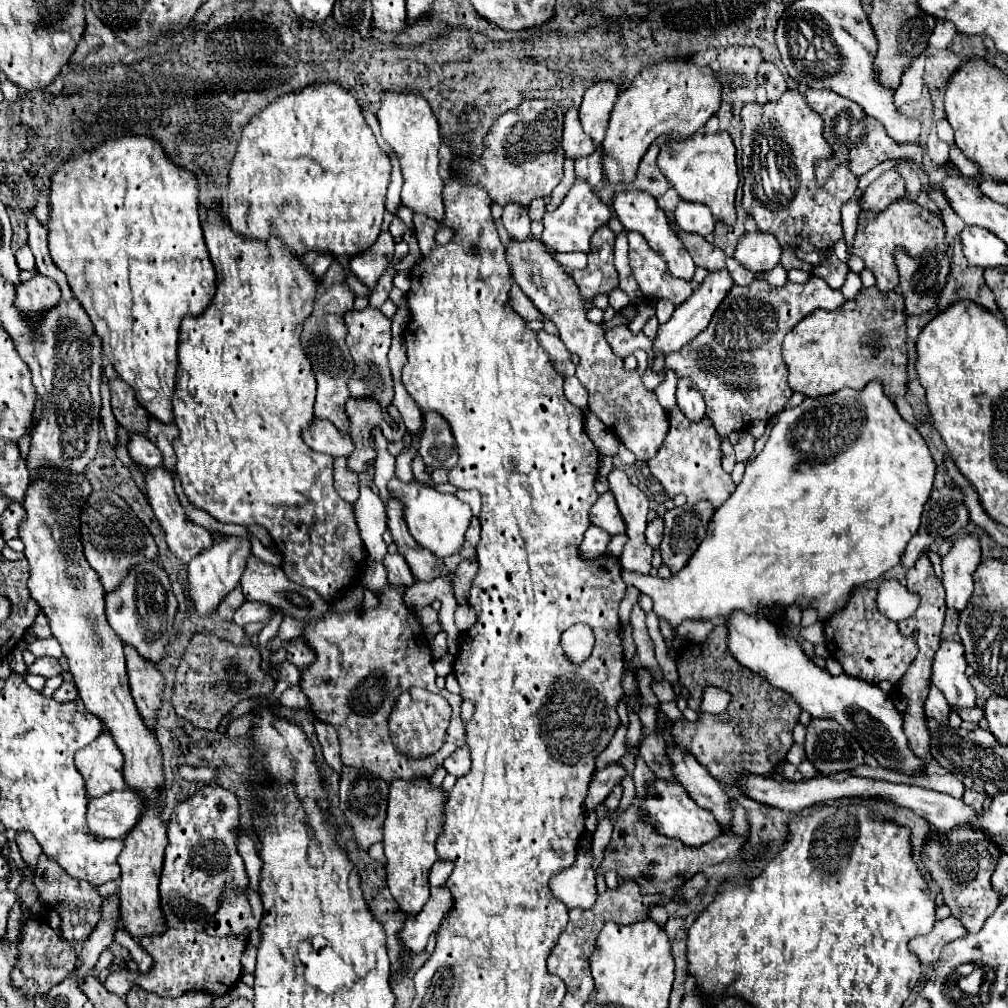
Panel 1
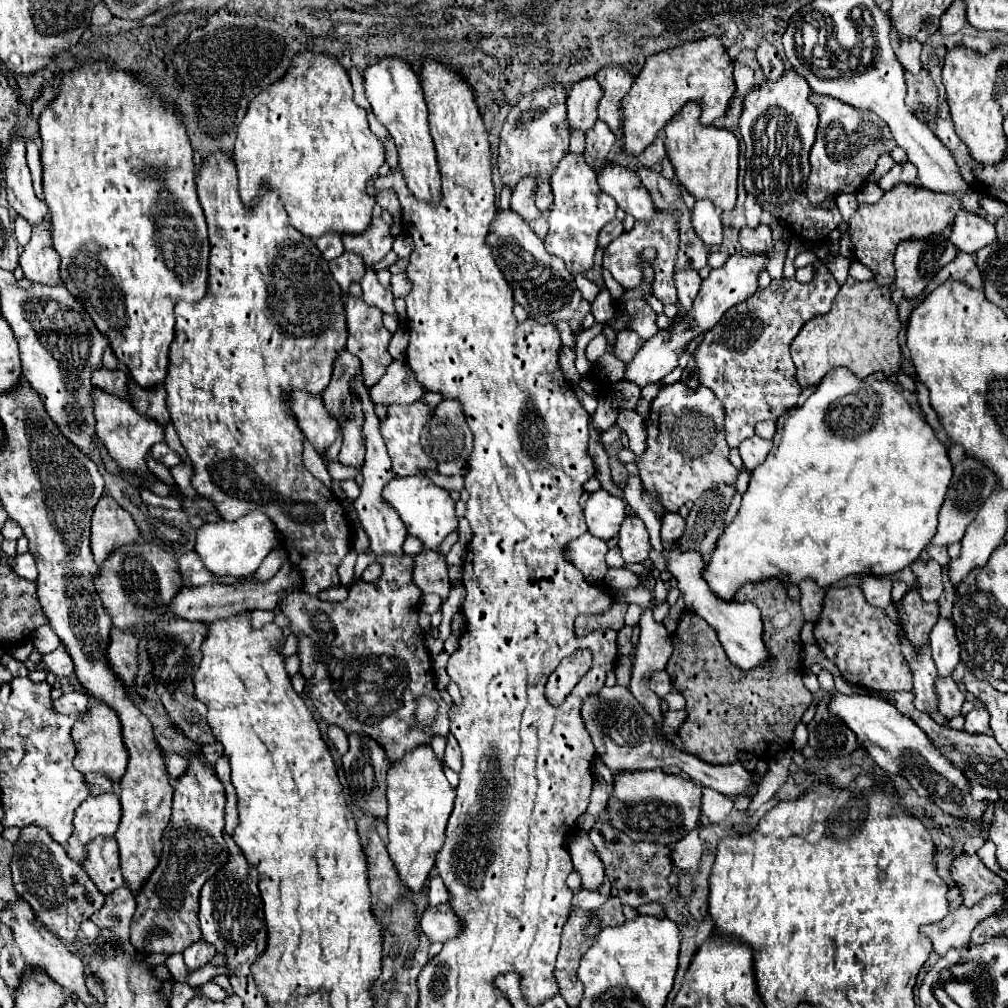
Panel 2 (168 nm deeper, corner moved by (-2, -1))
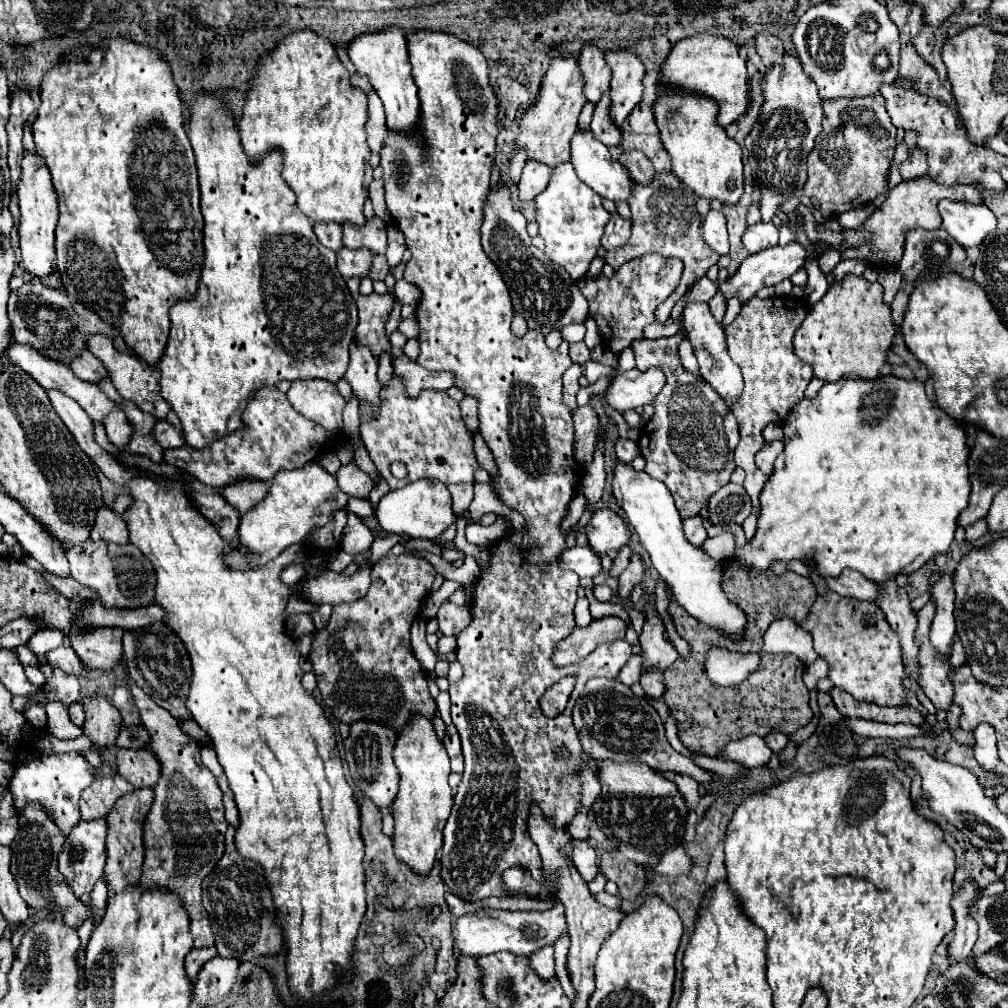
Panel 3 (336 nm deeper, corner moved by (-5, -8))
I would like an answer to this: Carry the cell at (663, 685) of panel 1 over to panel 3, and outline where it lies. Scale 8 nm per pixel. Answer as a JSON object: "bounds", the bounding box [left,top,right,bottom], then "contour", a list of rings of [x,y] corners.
{"bounds":[640,668,664,698],"contour":[[[652,668],[652,670],[642,672],[640,684],[642,684],[646,694],[650,694],[654,698],[662,698],[662,694],[664,694],[664,674],[662,674],[662,670]]]}

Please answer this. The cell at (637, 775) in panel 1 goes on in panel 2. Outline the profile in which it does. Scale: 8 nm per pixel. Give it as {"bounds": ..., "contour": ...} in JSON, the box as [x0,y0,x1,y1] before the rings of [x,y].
{"bounds":[664,692,686,710],"contour":[[[670,692],[664,698],[669,710],[681,710],[686,707],[686,701],[682,695],[677,692]]]}

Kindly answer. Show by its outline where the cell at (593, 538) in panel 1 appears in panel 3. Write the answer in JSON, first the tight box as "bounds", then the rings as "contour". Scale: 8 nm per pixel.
{"bounds":[558,546,600,578],"contour":[[[574,546],[570,550],[564,550],[558,558],[558,566],[562,570],[572,570],[576,572],[580,578],[588,576],[594,578],[600,572],[600,558],[596,556],[596,552],[592,552],[590,548],[582,548],[582,546]]]}

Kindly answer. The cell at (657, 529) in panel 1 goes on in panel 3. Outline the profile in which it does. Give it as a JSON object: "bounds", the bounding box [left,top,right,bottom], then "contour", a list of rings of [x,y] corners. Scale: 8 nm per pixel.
{"bounds":[684,516,708,546],"contour":[[[700,516],[684,520],[684,534],[686,534],[686,538],[688,538],[690,544],[700,546],[708,538],[708,532],[704,528],[704,520]]]}

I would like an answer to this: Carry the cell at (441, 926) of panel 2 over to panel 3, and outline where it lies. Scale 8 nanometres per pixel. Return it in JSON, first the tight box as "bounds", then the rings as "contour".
{"bounds":[454,902,566,956],"contour":[[[556,902],[556,906],[546,912],[510,912],[510,910],[496,910],[496,908],[480,908],[454,922],[456,948],[464,956],[494,954],[500,950],[510,950],[514,954],[528,956],[538,952],[544,946],[554,946],[564,932],[566,932],[564,906],[560,906],[560,902]]]}

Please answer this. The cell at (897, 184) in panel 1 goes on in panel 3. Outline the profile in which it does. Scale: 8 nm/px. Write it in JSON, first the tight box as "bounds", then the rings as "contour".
{"bounds":[900,148,928,180],"contour":[[[914,148],[910,158],[900,166],[900,174],[904,180],[912,180],[912,178],[920,178],[928,172],[928,164],[926,164],[926,154],[922,148]]]}

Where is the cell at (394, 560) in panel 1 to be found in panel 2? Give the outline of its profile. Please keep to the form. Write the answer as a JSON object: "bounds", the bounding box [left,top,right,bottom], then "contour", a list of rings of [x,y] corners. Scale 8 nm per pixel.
{"bounds":[353,375,407,557],"contour":[[[357,375],[355,379],[357,383],[357,395],[361,395],[361,403],[363,403],[363,415],[365,415],[365,423],[363,423],[363,441],[367,447],[365,453],[365,463],[361,467],[361,475],[363,475],[363,485],[361,485],[361,495],[353,501],[361,525],[365,529],[365,533],[371,537],[371,549],[377,557],[381,555],[401,555],[401,545],[407,537],[405,527],[401,527],[401,519],[397,519],[397,511],[393,511],[393,507],[389,507],[389,503],[383,499],[383,487],[393,479],[393,469],[391,469],[391,459],[387,455],[381,431],[379,431],[379,419],[373,411],[373,403],[369,399],[369,391],[365,387],[361,387],[361,375]]]}

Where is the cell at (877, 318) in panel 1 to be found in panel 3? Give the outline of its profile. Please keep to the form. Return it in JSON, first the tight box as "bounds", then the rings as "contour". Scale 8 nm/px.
{"bounds":[794,274,894,382],"contour":[[[848,274],[842,282],[832,280],[828,292],[812,304],[806,320],[794,334],[794,352],[812,364],[814,376],[824,382],[838,382],[844,376],[872,380],[886,364],[886,352],[892,348],[894,332],[892,310],[882,302],[882,286]]]}

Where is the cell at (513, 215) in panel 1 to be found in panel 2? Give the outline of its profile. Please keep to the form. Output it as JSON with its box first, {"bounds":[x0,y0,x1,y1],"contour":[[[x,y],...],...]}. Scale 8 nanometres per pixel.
{"bounds":[511,179,541,221],"contour":[[[521,179],[521,183],[517,183],[511,195],[511,211],[521,215],[525,221],[533,221],[541,215],[541,211],[535,205],[535,187],[537,179]]]}

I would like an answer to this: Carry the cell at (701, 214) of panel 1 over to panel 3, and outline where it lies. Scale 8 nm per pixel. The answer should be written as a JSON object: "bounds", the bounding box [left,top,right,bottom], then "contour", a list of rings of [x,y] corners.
{"bounds":[702,210,728,254],"contour":[[[710,210],[702,222],[702,234],[710,248],[718,254],[728,254],[728,232],[726,232],[726,218],[718,210]]]}

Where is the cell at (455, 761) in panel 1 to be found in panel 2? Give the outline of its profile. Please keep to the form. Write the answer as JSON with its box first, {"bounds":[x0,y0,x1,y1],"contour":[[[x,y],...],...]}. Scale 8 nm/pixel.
{"bounds":[445,735,463,773],"contour":[[[453,735],[447,737],[447,749],[445,749],[445,765],[449,769],[453,769],[455,773],[461,771],[463,767],[463,755],[461,755],[461,749],[457,747],[457,739]]]}

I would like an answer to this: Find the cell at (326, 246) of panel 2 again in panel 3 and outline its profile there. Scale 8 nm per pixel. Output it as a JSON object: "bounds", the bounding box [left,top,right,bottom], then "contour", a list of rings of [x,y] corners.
{"bounds":[314,222,342,250],"contour":[[[316,222],[314,232],[316,232],[318,240],[324,246],[328,246],[332,250],[342,248],[342,230],[340,230],[340,224],[336,224],[336,222]]]}

